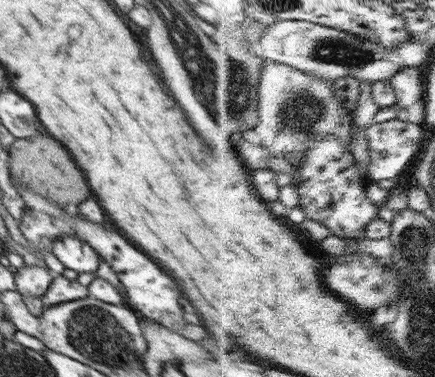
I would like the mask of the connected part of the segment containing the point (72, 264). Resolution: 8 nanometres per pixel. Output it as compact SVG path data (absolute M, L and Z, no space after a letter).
M62 235L54 241L52 253L61 261L66 269L78 274L95 273L99 268L100 256L85 241L78 237Z

